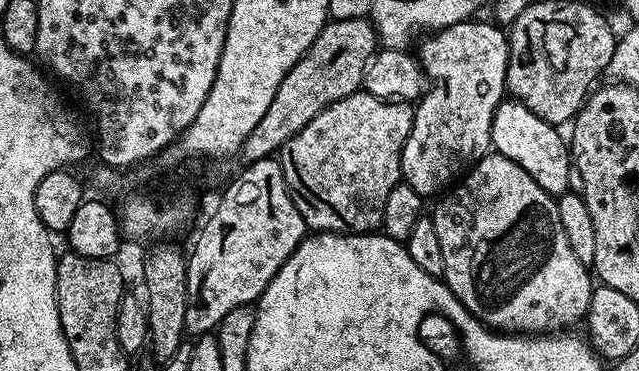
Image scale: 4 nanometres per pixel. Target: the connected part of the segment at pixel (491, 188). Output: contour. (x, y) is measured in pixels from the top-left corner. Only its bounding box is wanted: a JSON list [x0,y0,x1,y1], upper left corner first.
[430,151,593,335]

